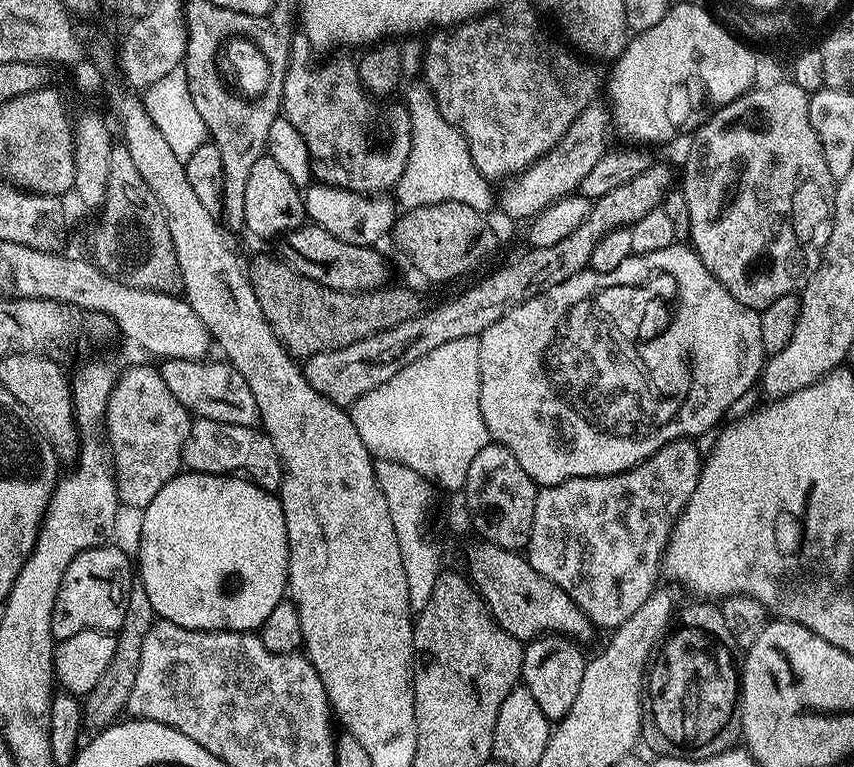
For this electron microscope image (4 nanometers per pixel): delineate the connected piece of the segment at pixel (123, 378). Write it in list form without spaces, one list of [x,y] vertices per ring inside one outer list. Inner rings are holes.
[[[136,364],[133,368],[121,371],[116,378],[116,385],[110,394],[108,415],[106,417],[106,444],[110,449],[110,459],[116,474],[116,489],[120,495],[121,505],[125,509],[143,510],[147,504],[154,502],[154,494],[178,475],[182,468],[184,442],[192,429],[193,417],[170,394],[166,382],[162,382],[157,367],[148,364]]]

